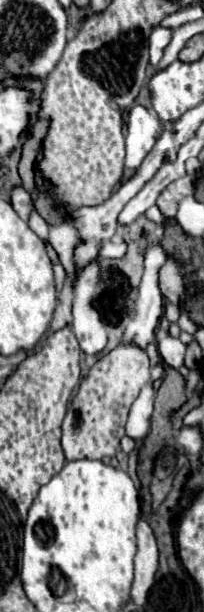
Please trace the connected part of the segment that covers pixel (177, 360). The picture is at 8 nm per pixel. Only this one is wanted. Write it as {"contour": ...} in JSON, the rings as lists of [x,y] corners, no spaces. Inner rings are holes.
{"contour":[[[162,329],[156,331],[156,341],[158,341],[158,353],[160,353],[162,361],[168,367],[180,369],[184,365],[184,353],[186,353],[184,343],[180,339],[176,339],[176,337],[170,337]]]}

